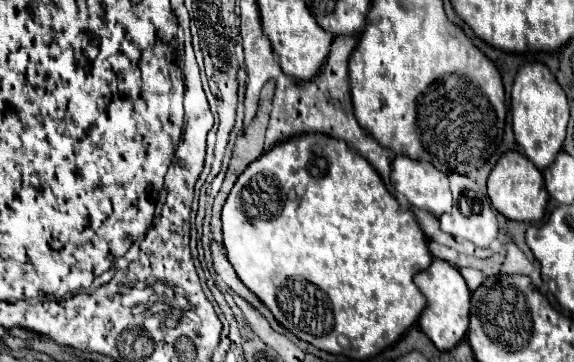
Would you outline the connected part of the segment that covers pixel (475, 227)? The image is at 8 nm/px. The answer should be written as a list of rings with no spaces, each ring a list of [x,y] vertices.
[[[450,174],[450,190],[454,196],[454,208],[452,212],[440,216],[442,230],[452,234],[454,238],[464,238],[480,248],[488,248],[498,234],[498,222],[492,212],[488,194],[482,192],[482,188],[470,176],[460,176],[460,174]]]

